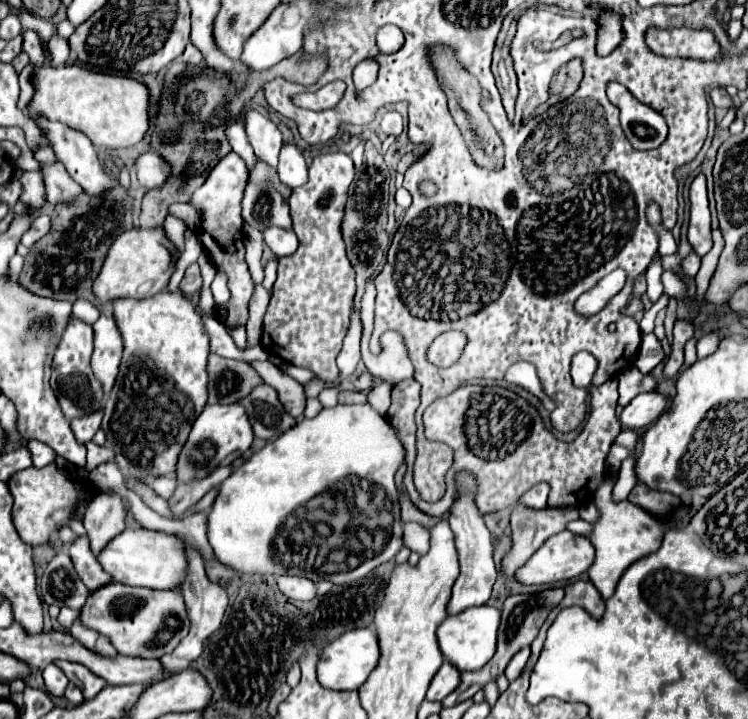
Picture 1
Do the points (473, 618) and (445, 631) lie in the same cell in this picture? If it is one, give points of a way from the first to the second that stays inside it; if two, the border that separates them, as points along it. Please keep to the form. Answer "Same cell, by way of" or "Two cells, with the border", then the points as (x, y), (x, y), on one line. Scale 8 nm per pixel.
Same cell, by way of (452, 627)

